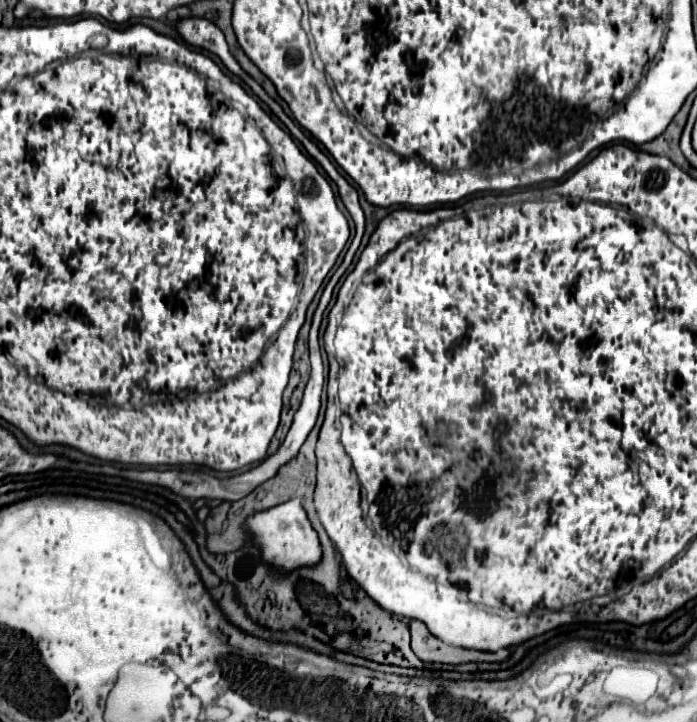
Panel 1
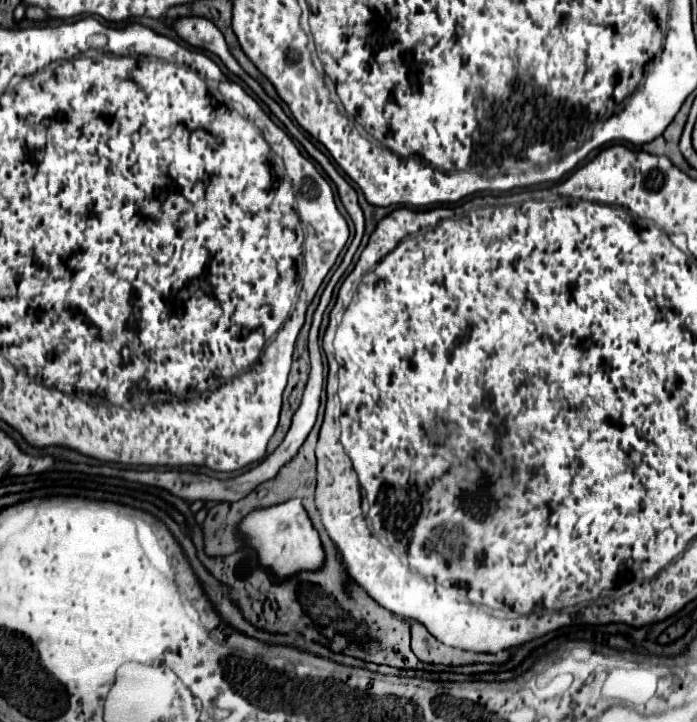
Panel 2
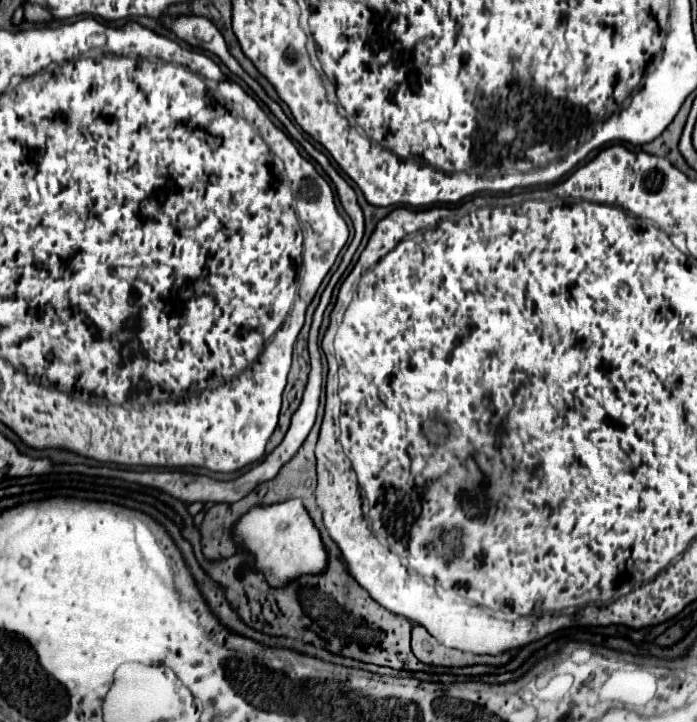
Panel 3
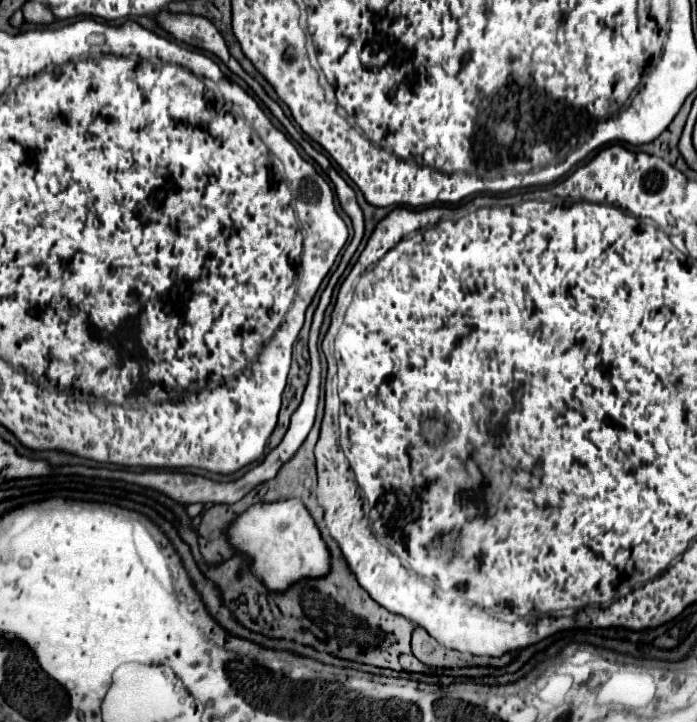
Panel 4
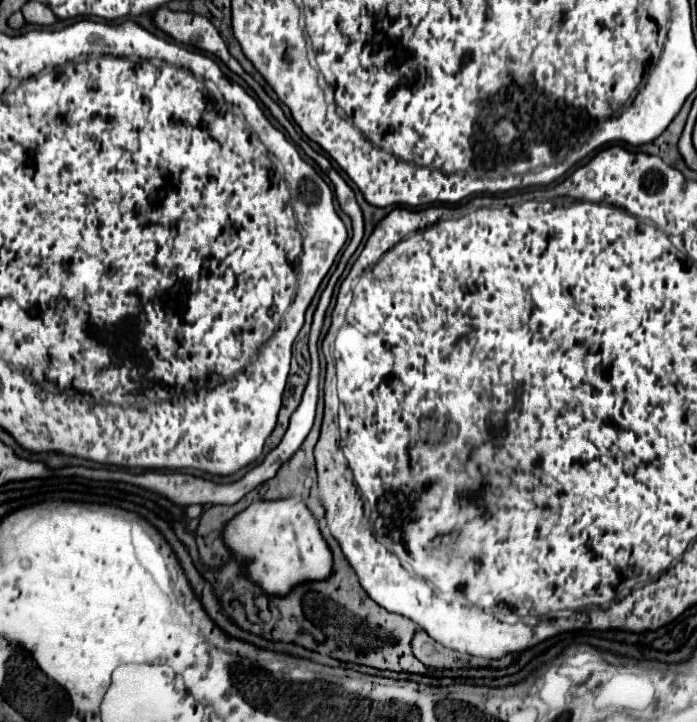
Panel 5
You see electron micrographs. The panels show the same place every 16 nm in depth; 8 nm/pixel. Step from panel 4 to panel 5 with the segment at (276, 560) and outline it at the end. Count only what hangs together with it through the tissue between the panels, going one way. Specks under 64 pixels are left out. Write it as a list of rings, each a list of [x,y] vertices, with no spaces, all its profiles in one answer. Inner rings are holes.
[[[298,496],[252,502],[244,512],[224,524],[222,536],[232,556],[248,564],[248,576],[268,596],[286,596],[302,582],[324,582],[334,574],[332,550],[320,534],[318,520]]]

